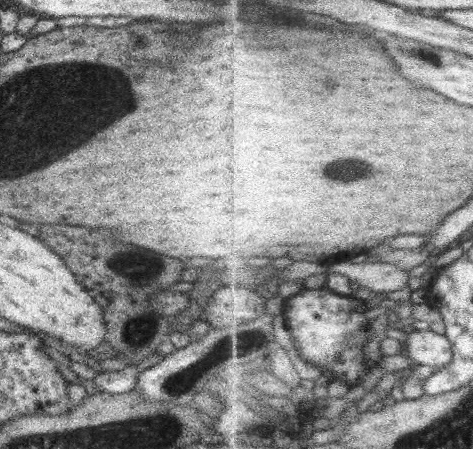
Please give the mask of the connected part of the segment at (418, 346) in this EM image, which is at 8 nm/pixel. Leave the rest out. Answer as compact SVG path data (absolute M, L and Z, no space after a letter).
M416 330L409 334L403 345L404 354L420 365L442 369L454 360L454 343L451 338L434 330Z

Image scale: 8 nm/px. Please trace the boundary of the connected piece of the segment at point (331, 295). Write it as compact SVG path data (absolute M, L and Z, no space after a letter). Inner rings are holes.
M322 286L318 289L302 291L300 294L288 299L281 311L285 313L282 317L292 333L292 340L297 350L308 363L311 362L321 371L332 372L338 378L337 380L344 380L344 382L355 384L355 388L360 389L360 384L364 384L366 378L372 374L372 364L366 358L368 341L360 339L360 343L358 343L358 341L352 341L352 338L366 333L369 329L372 332L372 319L366 316L366 312L368 312L366 300L357 299L352 295L338 294L329 287Z

